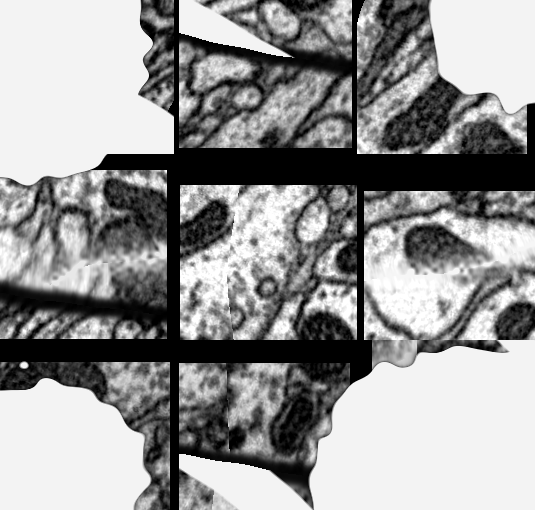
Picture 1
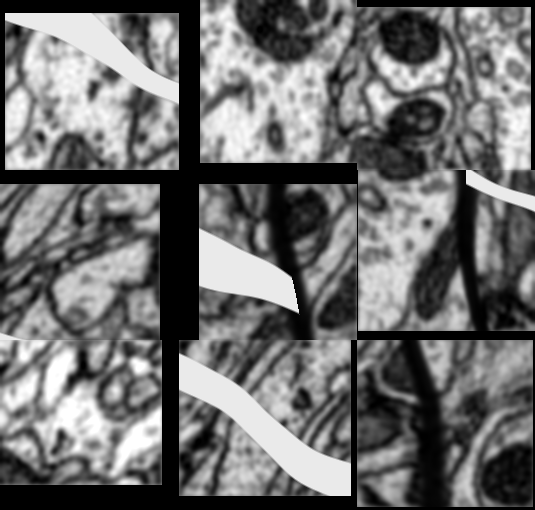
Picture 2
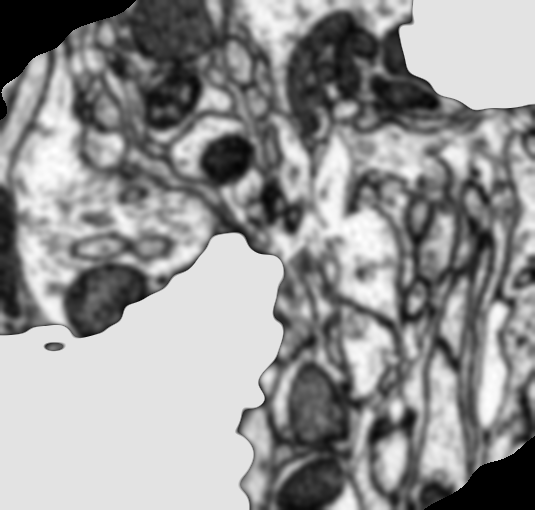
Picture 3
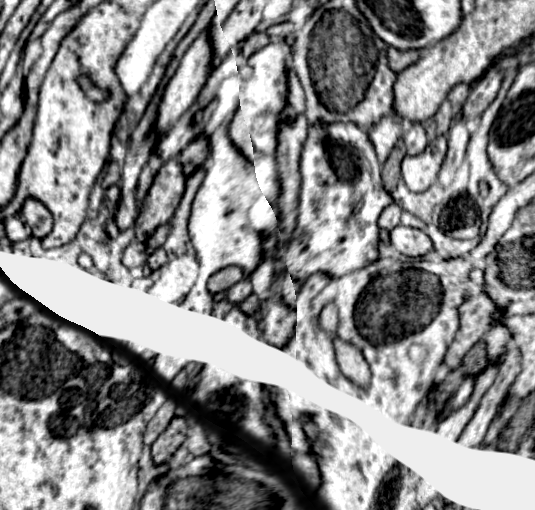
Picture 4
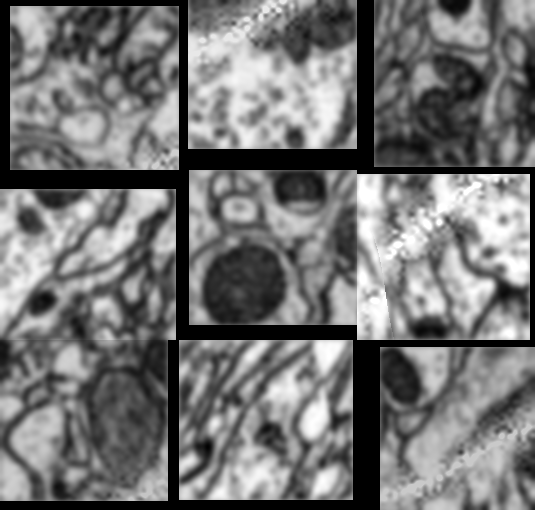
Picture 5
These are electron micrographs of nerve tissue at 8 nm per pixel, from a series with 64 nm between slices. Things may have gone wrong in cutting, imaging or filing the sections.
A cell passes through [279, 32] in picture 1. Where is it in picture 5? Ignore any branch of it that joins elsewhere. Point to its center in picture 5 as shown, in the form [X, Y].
[236, 210]

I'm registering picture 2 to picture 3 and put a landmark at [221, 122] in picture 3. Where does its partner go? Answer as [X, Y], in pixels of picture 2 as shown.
[389, 72]

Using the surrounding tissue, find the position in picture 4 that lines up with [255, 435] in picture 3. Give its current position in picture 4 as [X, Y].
[401, 107]

